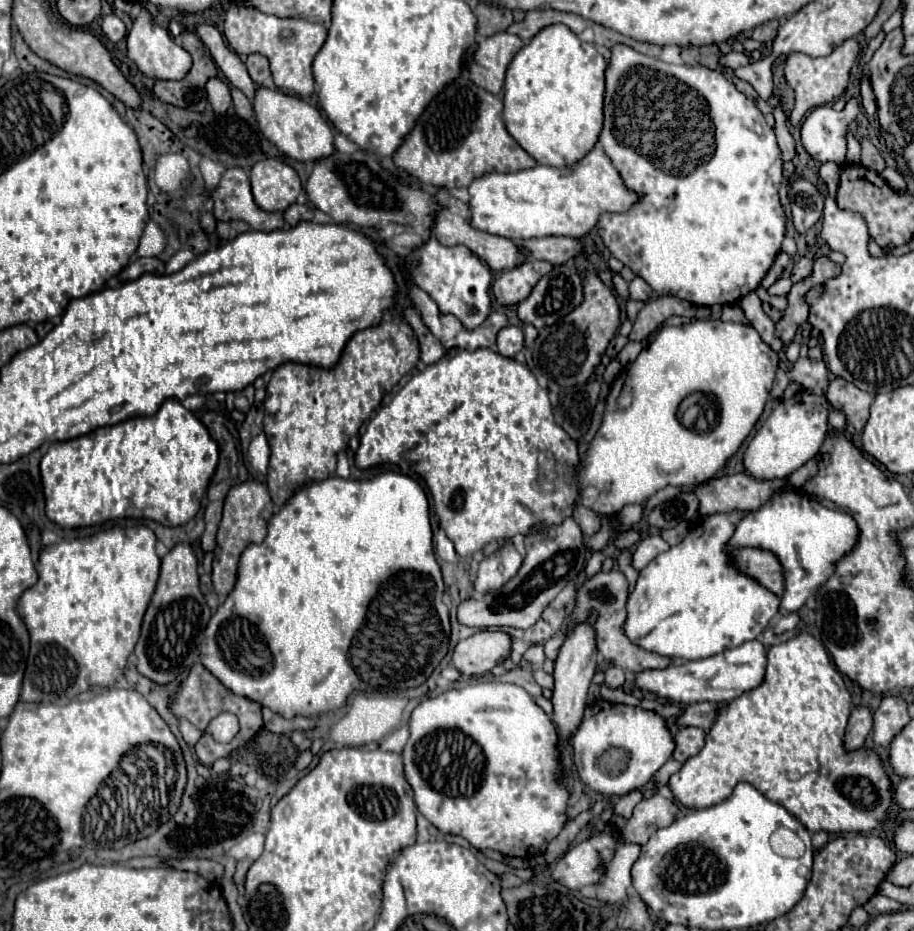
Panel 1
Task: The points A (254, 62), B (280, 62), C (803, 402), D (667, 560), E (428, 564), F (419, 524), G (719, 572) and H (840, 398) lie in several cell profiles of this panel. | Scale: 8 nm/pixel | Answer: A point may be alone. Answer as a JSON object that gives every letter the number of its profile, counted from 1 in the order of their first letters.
{"A":1,"B":2,"C":3,"D":4,"E":5,"F":5,"G":4,"H":6}

